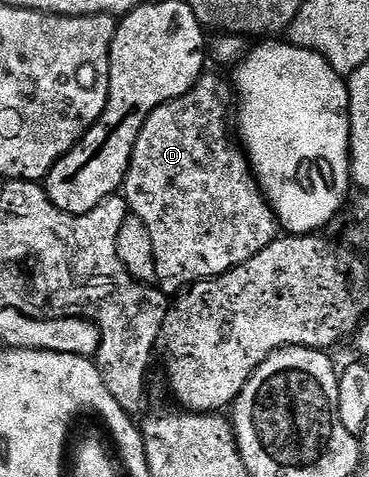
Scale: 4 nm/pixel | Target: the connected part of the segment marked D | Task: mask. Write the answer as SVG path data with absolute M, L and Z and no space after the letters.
M212 71L205 72L203 77L196 80L194 87L190 91L186 91L186 95L182 95L178 99L174 99L152 112L150 119L146 119L146 123L134 143L130 167L126 171L126 179L122 186L122 196L128 204L131 216L142 219L142 223L146 223L146 231L150 231L150 239L154 243L156 281L161 292L167 295L179 294L181 291L195 285L197 281L206 281L209 277L220 277L223 273L228 273L234 267L238 267L250 259L254 259L254 255L258 255L258 251L265 249L278 236L276 215L268 208L260 192L260 187L256 183L247 156L241 152L237 142L233 138L233 142L228 138L230 109L228 113L228 105L224 102L224 96L227 93L229 96L230 85L225 78L224 81L220 77L215 77Z

